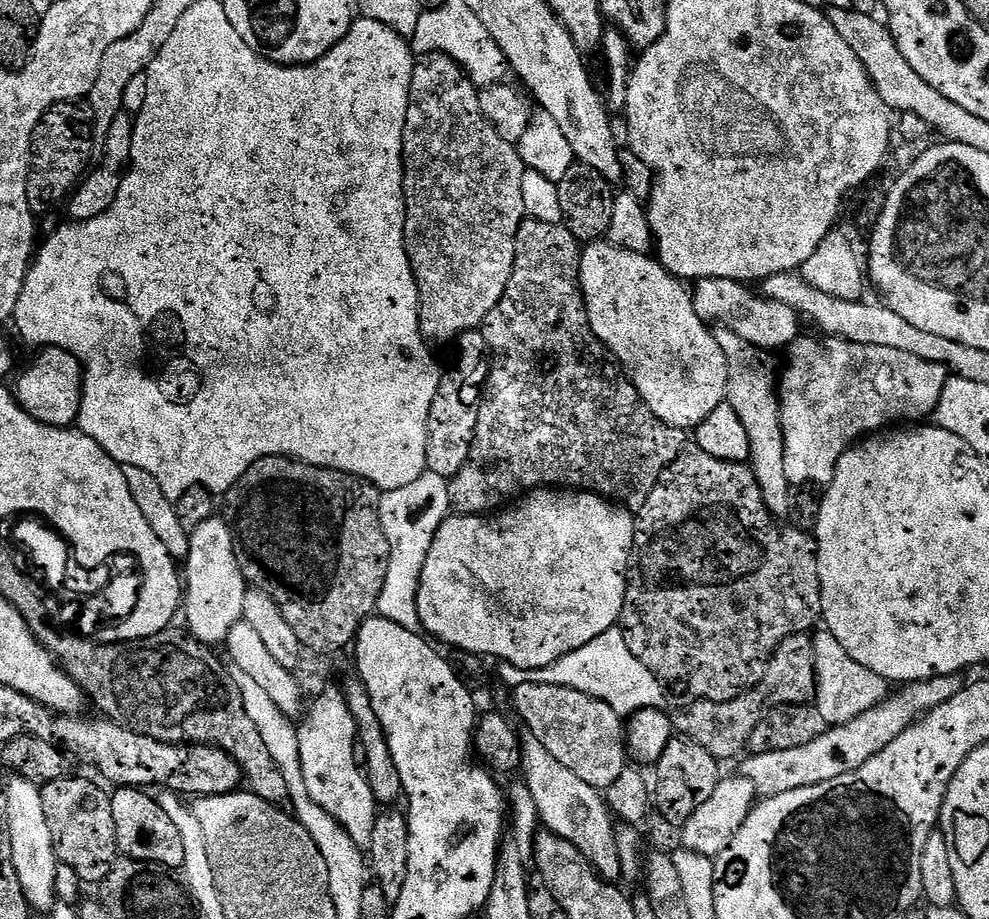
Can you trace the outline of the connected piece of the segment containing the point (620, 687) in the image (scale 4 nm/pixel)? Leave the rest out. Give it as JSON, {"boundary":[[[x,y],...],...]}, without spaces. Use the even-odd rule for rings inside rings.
{"boundary":[[[619,627],[598,634],[594,642],[586,642],[582,650],[566,654],[558,662],[545,668],[533,668],[519,673],[522,684],[557,684],[574,690],[582,690],[606,702],[621,718],[631,717],[644,708],[663,709],[666,689],[654,673],[626,646],[623,631]]]}

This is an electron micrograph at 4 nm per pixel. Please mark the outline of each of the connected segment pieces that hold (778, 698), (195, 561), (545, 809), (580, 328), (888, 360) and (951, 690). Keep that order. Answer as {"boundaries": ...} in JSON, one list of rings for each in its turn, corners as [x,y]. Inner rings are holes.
{"boundaries":[[[[808,634],[787,636],[776,648],[766,674],[754,688],[723,702],[695,701],[688,714],[689,737],[702,745],[711,756],[725,762],[747,749],[755,726],[770,710],[782,705],[811,703],[816,696],[815,650],[812,649],[812,642],[813,637]]],[[[213,518],[202,522],[202,526],[191,529],[189,554],[186,559],[186,566],[188,566],[188,593],[184,596],[184,610],[182,606],[183,614],[185,612],[188,615],[186,628],[197,640],[209,646],[216,646],[216,643],[219,645],[224,642],[229,630],[240,622],[243,617],[243,598],[246,591],[246,581],[236,557],[234,533],[229,521],[227,519],[224,520]]],[[[528,738],[522,744],[522,780],[529,786],[533,795],[539,823],[547,831],[570,842],[584,855],[593,868],[612,882],[617,878],[622,865],[622,857],[618,847],[618,828],[612,825],[613,813],[610,811],[601,789],[590,786],[574,774],[574,770],[562,766],[546,746],[535,738]]],[[[527,217],[522,226],[519,227],[518,238],[515,240],[515,266],[510,282],[507,283],[507,290],[504,291],[498,306],[487,314],[480,327],[482,336],[490,348],[491,372],[488,374],[486,387],[483,389],[483,400],[480,404],[478,424],[473,435],[469,458],[460,472],[453,476],[449,483],[451,507],[457,513],[465,516],[492,514],[503,509],[509,502],[515,501],[521,494],[544,485],[559,486],[565,490],[595,492],[597,496],[623,502],[629,509],[636,510],[646,502],[646,498],[654,490],[660,475],[678,459],[681,452],[685,451],[685,429],[675,428],[659,420],[652,413],[650,406],[646,406],[646,402],[640,397],[640,391],[632,384],[631,375],[613,359],[605,345],[594,334],[593,327],[590,326],[589,312],[585,306],[581,284],[582,263],[581,243],[570,234],[568,228],[562,222],[554,224]]],[[[808,334],[788,345],[788,369],[782,372],[780,417],[784,423],[784,449],[788,458],[788,481],[800,484],[827,486],[836,477],[836,467],[845,452],[857,442],[905,422],[920,422],[923,416],[931,417],[939,406],[950,371],[944,364],[924,361],[905,350],[889,346],[862,345],[825,335],[815,340]]],[[[957,674],[903,685],[874,710],[860,714],[858,718],[854,718],[854,722],[829,727],[827,732],[814,738],[814,742],[806,742],[806,746],[798,746],[794,750],[774,750],[770,754],[749,755],[742,774],[752,781],[757,797],[760,798],[786,794],[786,790],[818,786],[818,782],[830,782],[830,778],[842,778],[842,774],[858,770],[858,766],[870,762],[874,754],[886,750],[890,742],[894,742],[917,720],[927,716],[938,706],[950,702],[950,698],[961,692],[965,683],[965,677]]]]}

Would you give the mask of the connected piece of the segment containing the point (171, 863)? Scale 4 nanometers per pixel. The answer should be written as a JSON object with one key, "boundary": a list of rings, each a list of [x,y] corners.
{"boundary":[[[120,786],[111,793],[117,849],[129,860],[138,860],[164,870],[183,869],[186,853],[181,834],[159,804],[157,797],[147,796],[144,792],[147,791]]]}

